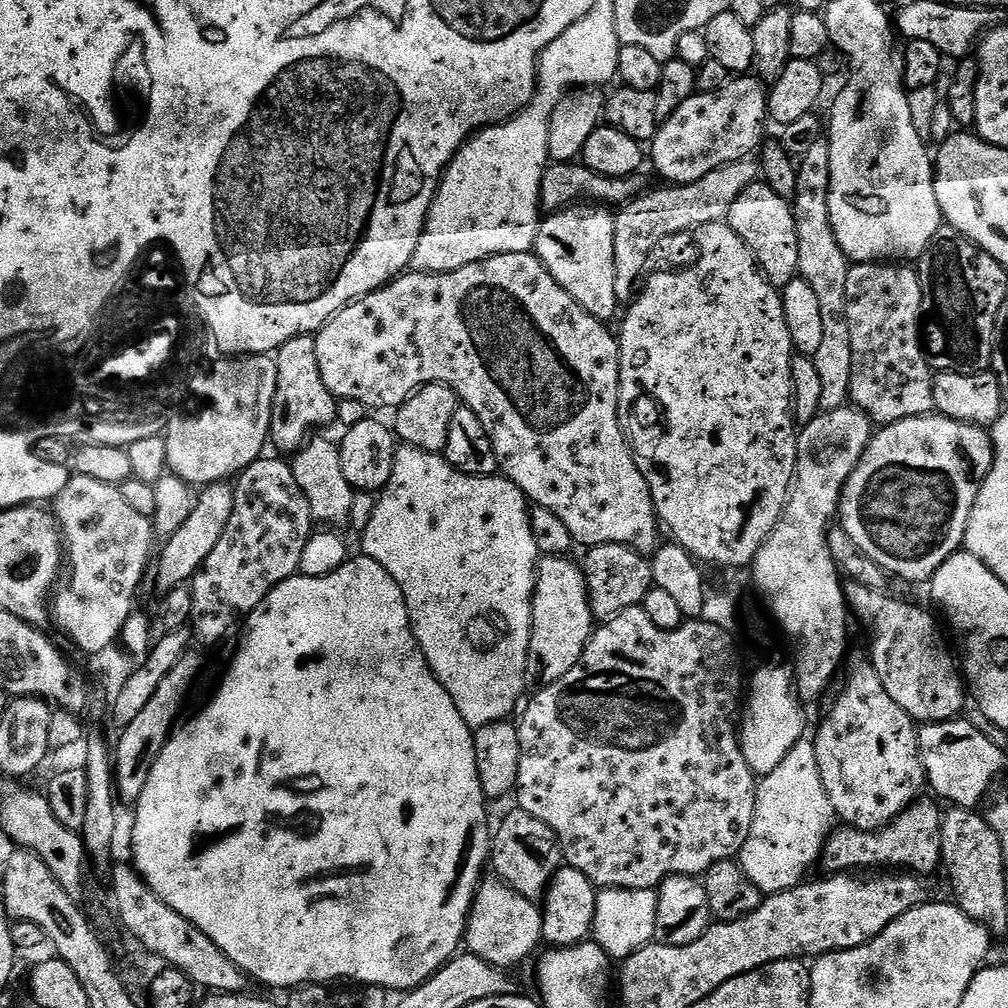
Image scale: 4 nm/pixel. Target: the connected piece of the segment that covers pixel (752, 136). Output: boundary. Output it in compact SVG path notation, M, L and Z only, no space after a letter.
M744 74L729 79L715 90L697 91L696 95L686 98L686 102L682 102L682 106L678 106L678 110L674 110L674 114L666 117L657 128L656 136L650 142L650 164L656 167L657 174L664 179L661 181L669 185L693 184L730 162L751 157L765 139L764 120L768 119L768 92L755 75Z

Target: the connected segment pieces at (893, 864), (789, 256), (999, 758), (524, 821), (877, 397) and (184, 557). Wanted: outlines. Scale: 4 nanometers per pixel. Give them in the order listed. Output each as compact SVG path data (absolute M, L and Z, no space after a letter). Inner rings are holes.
M917 799L898 818L894 818L886 827L873 832L840 826L833 831L824 844L822 868L828 874L856 874L860 868L868 870L903 870L921 878L942 864L942 808L935 799Z
M757 182L746 186L742 194L730 206L726 223L732 227L734 234L746 242L752 256L760 266L760 271L772 283L772 287L782 290L790 281L797 279L798 266L798 230L794 226L794 214L789 201L784 200L770 186Z
M968 718L925 724L919 729L919 734L920 761L924 764L927 783L937 792L935 795L941 801L949 800L949 805L975 809L976 803L995 782L996 775L1003 770L1006 752L975 729Z
M513 810L497 828L495 825L490 836L490 868L504 883L518 890L518 894L539 901L548 891L548 883L560 867L560 843L556 841L550 826L538 822L538 818Z
M877 262L874 264L852 264L846 274L846 322L850 322L850 351L854 354L854 366L850 370L850 400L855 407L870 417L873 425L883 426L902 422L906 418L927 416L934 409L934 386L932 385L933 371L928 364L928 357L922 343L922 286L920 274L915 267L905 266L900 262Z
M231 483L210 484L199 489L194 510L190 510L190 518L186 518L186 522L182 522L182 526L178 526L178 530L174 530L174 534L163 541L164 549L161 552L159 549L154 576L156 572L156 584L161 588L161 593L173 592L191 581L204 564L204 560L210 558L214 546L218 546L218 538L222 538L222 530L226 530L227 524L230 523L233 510L234 488Z

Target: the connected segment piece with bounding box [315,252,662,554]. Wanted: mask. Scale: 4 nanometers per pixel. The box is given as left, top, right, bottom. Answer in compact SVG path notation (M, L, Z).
M515 252L514 254L498 254L485 260L474 262L470 266L462 266L462 270L453 272L418 272L409 271L401 274L384 285L377 292L363 296L352 304L347 304L334 318L325 322L323 328L315 333L316 353L318 354L318 370L322 374L322 382L326 382L326 390L336 397L337 401L353 400L360 402L369 410L389 408L395 410L405 404L425 384L445 384L456 392L457 401L463 407L474 410L478 414L478 422L486 434L490 434L490 446L494 446L494 454L500 463L499 471L507 476L524 491L525 497L535 507L550 510L570 530L573 541L577 545L584 544L588 548L603 544L621 544L633 548L641 554L651 554L661 543L662 525L656 515L656 507L650 494L648 480L642 470L638 470L636 459L628 449L628 440L620 429L618 402L620 401L620 341L607 323L591 316L554 278L544 264L532 252Z

